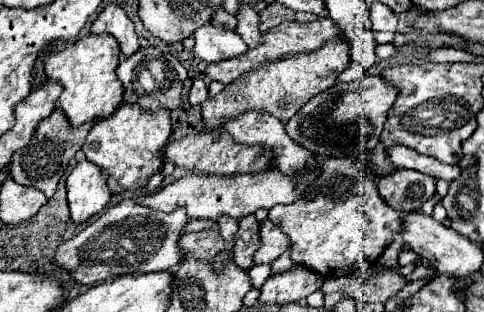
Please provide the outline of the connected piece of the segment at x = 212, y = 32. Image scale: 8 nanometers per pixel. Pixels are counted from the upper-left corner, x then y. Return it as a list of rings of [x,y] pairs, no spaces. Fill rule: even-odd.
[[[213,22],[195,30],[193,38],[195,38],[193,52],[207,64],[241,56],[243,52],[247,52],[247,44],[237,34],[237,30],[215,26]]]

